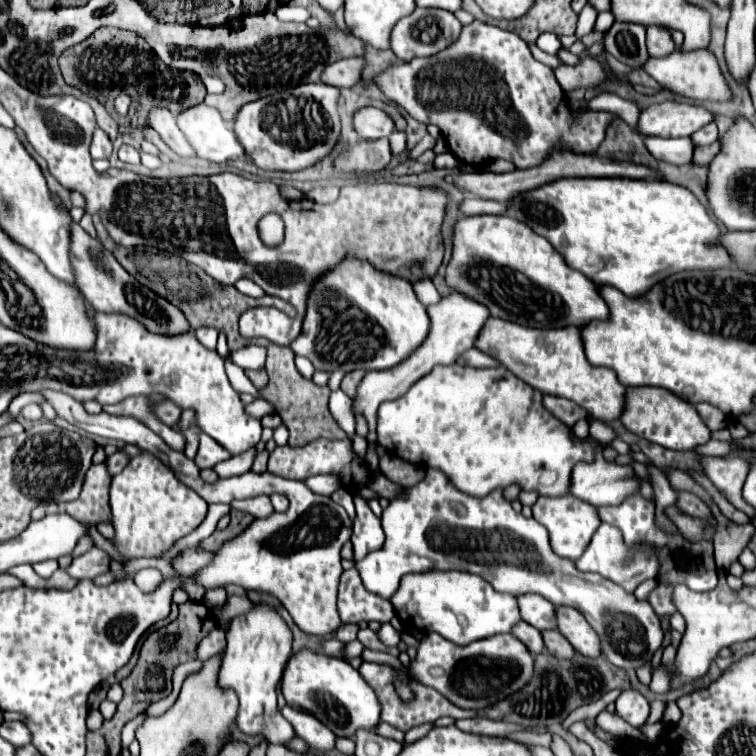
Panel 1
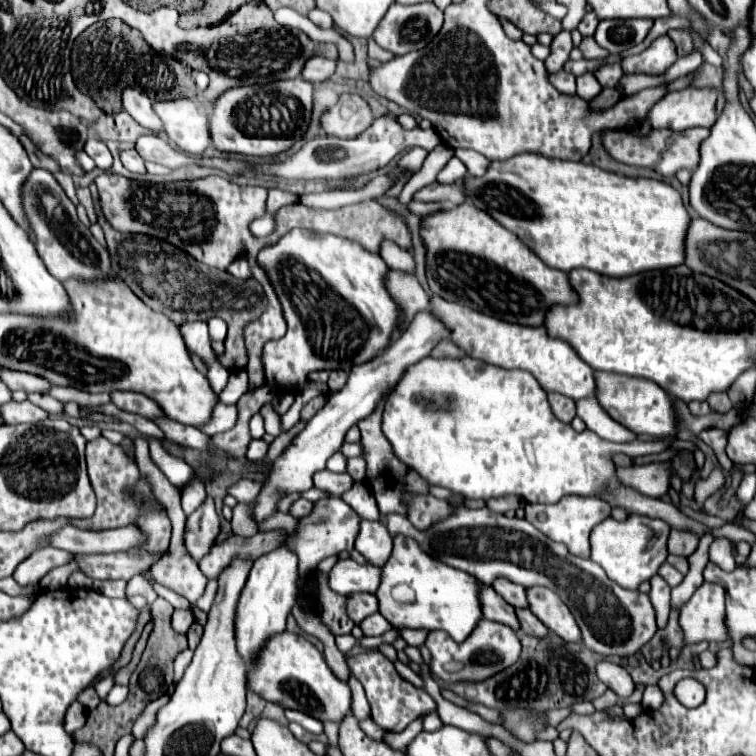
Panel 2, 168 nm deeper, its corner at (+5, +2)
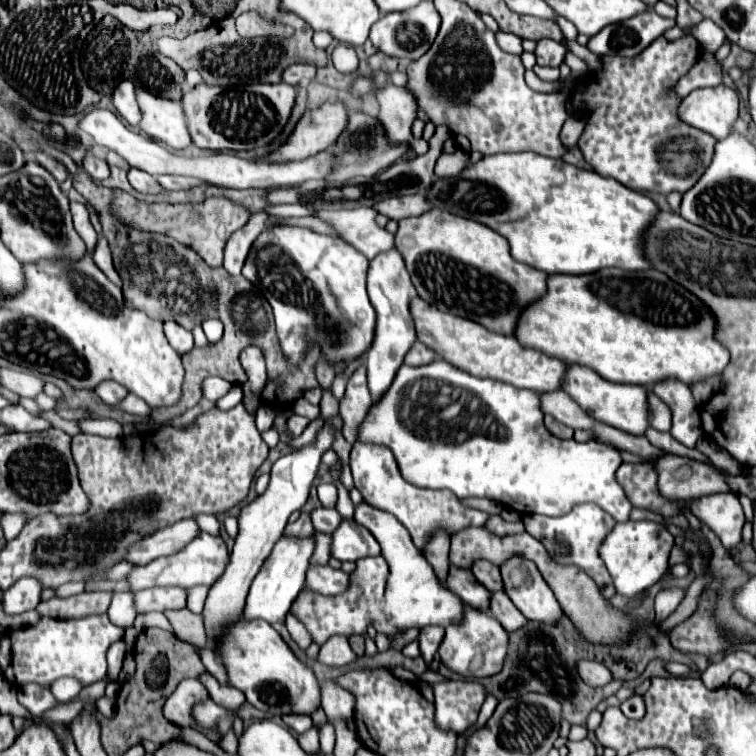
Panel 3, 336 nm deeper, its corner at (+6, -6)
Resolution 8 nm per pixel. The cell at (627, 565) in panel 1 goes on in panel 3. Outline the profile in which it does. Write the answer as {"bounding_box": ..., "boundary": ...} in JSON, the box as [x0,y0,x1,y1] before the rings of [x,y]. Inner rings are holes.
{"bounding_box":[598,520,674,598],"boundary":[[[640,520],[640,522],[616,524],[600,544],[598,552],[612,576],[616,594],[634,598],[652,584],[656,584],[668,570],[668,554],[672,546],[674,546],[674,536],[662,524]]]}

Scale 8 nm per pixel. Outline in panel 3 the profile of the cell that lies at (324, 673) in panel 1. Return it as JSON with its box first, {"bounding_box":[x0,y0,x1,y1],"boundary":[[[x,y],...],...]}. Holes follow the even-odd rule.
{"bounding_box":[218,622,320,714],"boundary":[[[238,622],[226,642],[218,646],[222,654],[222,664],[226,666],[228,680],[234,688],[244,692],[246,700],[268,714],[312,714],[320,708],[320,684],[314,676],[314,670],[300,662],[282,636],[268,622]]]}

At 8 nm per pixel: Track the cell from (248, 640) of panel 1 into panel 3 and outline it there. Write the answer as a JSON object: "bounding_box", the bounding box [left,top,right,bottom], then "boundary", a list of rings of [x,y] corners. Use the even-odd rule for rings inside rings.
{"bounding_box":[244,538,314,624],"boundary":[[[280,538],[272,550],[272,554],[264,560],[260,572],[252,580],[248,598],[246,598],[246,608],[244,608],[244,620],[266,620],[270,624],[284,622],[286,614],[304,588],[304,578],[308,570],[308,560],[314,550],[314,540],[312,538]]]}

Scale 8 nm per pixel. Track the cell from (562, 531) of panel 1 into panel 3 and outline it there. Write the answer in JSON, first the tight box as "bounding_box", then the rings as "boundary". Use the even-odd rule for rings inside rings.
{"bounding_box":[522,504,614,598],"boundary":[[[576,504],[568,514],[558,516],[558,518],[550,518],[550,516],[540,516],[540,514],[528,514],[522,518],[524,528],[538,538],[546,550],[558,558],[560,562],[570,562],[580,566],[582,570],[586,570],[586,574],[590,574],[598,586],[602,586],[602,594],[606,594],[606,598],[614,596],[614,586],[610,582],[610,574],[602,562],[600,556],[596,556],[596,548],[600,546],[602,538],[606,538],[606,534],[614,528],[614,520],[610,518],[610,514],[606,514],[600,506],[594,504]]]}

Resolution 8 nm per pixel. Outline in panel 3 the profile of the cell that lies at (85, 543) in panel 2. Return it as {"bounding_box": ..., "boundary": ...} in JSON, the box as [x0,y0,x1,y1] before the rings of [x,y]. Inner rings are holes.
{"bounding_box":[124,518,200,566],"boundary":[[[194,518],[166,526],[146,538],[142,538],[134,546],[130,546],[124,560],[140,566],[140,564],[152,562],[158,556],[176,554],[176,550],[182,550],[182,546],[186,546],[186,542],[190,542],[190,538],[194,538],[194,534],[198,534],[198,530],[200,528],[196,526]]]}

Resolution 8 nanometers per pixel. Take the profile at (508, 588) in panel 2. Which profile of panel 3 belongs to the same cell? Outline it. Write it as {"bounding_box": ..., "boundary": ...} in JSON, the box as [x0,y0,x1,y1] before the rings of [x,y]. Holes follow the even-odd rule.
{"bounding_box":[472,562,504,592],"boundary":[[[478,562],[478,566],[474,566],[472,572],[478,578],[478,582],[482,582],[490,592],[504,590],[504,582],[502,582],[502,574],[498,566],[490,566],[490,562]]]}

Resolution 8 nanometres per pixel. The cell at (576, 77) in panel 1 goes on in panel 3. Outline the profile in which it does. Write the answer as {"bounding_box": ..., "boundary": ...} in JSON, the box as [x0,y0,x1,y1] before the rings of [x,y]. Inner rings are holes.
{"bounding_box":[534,40,566,68],"boundary":[[[540,40],[534,54],[536,54],[538,66],[558,68],[558,66],[564,62],[566,48],[564,48],[560,42],[554,42],[554,40]]]}

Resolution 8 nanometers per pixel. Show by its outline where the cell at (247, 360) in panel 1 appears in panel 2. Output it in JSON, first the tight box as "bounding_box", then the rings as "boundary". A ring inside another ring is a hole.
{"bounding_box":[257,228,399,392],"boundary":[[[295,228],[279,238],[277,244],[265,246],[257,254],[257,262],[263,266],[263,270],[267,270],[271,286],[275,286],[275,294],[281,302],[283,318],[287,322],[287,334],[279,340],[267,342],[263,348],[265,376],[271,386],[299,392],[305,386],[307,372],[335,370],[347,364],[357,366],[389,346],[389,338],[399,324],[399,306],[383,286],[387,264],[381,260],[381,256],[363,250],[359,242],[351,242],[335,234],[315,234],[313,230]]]}

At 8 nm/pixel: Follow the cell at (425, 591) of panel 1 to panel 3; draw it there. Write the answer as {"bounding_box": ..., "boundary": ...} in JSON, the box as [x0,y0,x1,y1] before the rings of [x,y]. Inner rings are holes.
{"bounding_box":[354,502,464,632],"boundary":[[[362,502],[356,506],[354,520],[368,528],[372,536],[378,540],[384,558],[390,566],[390,576],[386,582],[384,592],[384,606],[386,614],[392,620],[394,628],[398,632],[406,632],[410,628],[422,630],[426,626],[458,626],[464,620],[464,602],[448,588],[446,582],[438,580],[434,568],[428,564],[428,560],[422,556],[422,552],[414,546],[408,530],[392,516],[382,510],[374,510],[374,506]]]}

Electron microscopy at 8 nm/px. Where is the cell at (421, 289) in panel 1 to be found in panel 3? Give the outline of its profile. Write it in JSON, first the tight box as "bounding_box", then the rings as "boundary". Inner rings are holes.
{"bounding_box":[316,206,394,260],"boundary":[[[360,206],[354,210],[320,210],[316,216],[338,228],[340,236],[368,260],[394,248],[394,236],[376,224],[378,212],[374,208]]]}

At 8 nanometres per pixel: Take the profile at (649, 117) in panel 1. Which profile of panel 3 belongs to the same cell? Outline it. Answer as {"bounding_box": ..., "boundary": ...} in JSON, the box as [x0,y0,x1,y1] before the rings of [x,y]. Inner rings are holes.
{"bounding_box":[678,86,738,140],"boundary":[[[728,86],[698,88],[682,98],[678,118],[692,128],[712,134],[716,140],[722,140],[732,132],[734,118],[738,118],[738,104],[736,90]]]}

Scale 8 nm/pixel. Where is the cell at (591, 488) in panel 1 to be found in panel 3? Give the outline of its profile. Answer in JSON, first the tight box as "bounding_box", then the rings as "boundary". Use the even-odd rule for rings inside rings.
{"bounding_box":[654,454,728,502],"boundary":[[[666,454],[656,460],[654,468],[658,472],[658,494],[670,502],[690,502],[728,490],[718,468],[686,456]]]}

